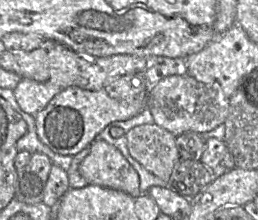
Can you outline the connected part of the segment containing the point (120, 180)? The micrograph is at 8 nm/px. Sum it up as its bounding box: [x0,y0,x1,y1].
[80,140,140,198]

